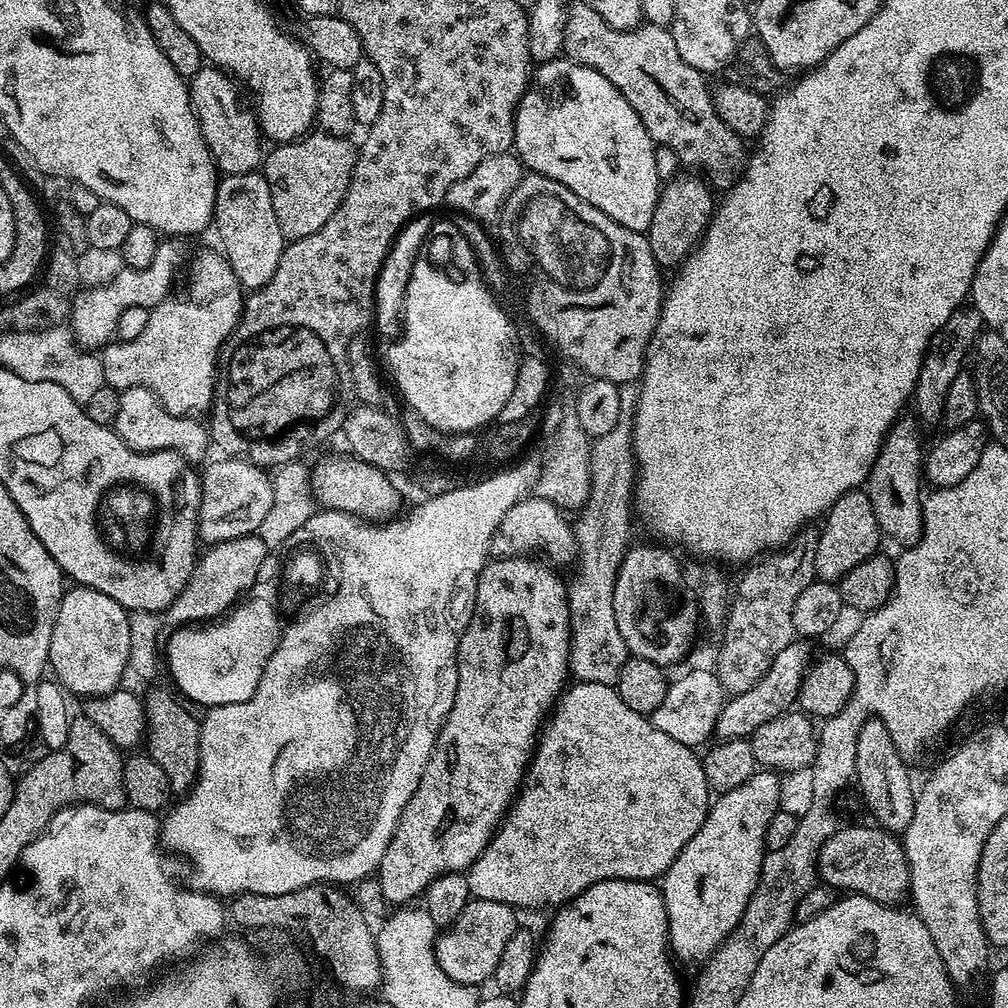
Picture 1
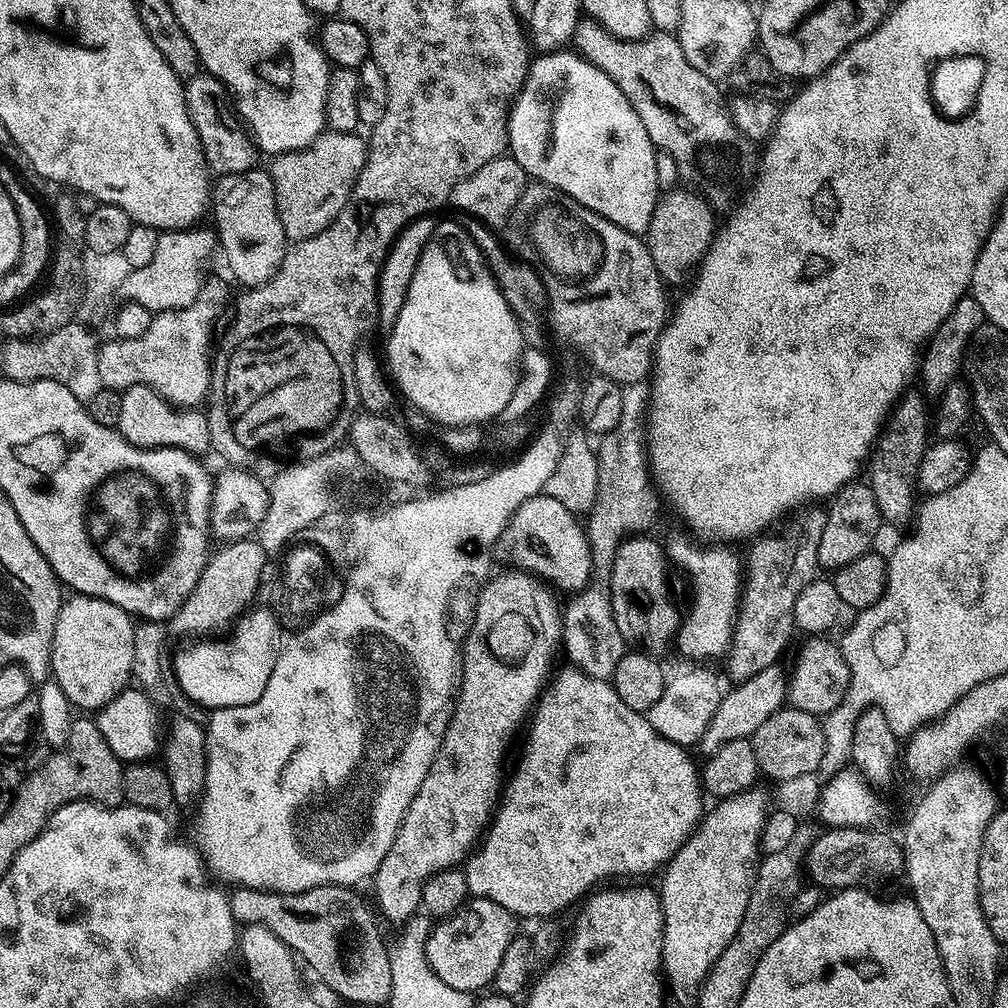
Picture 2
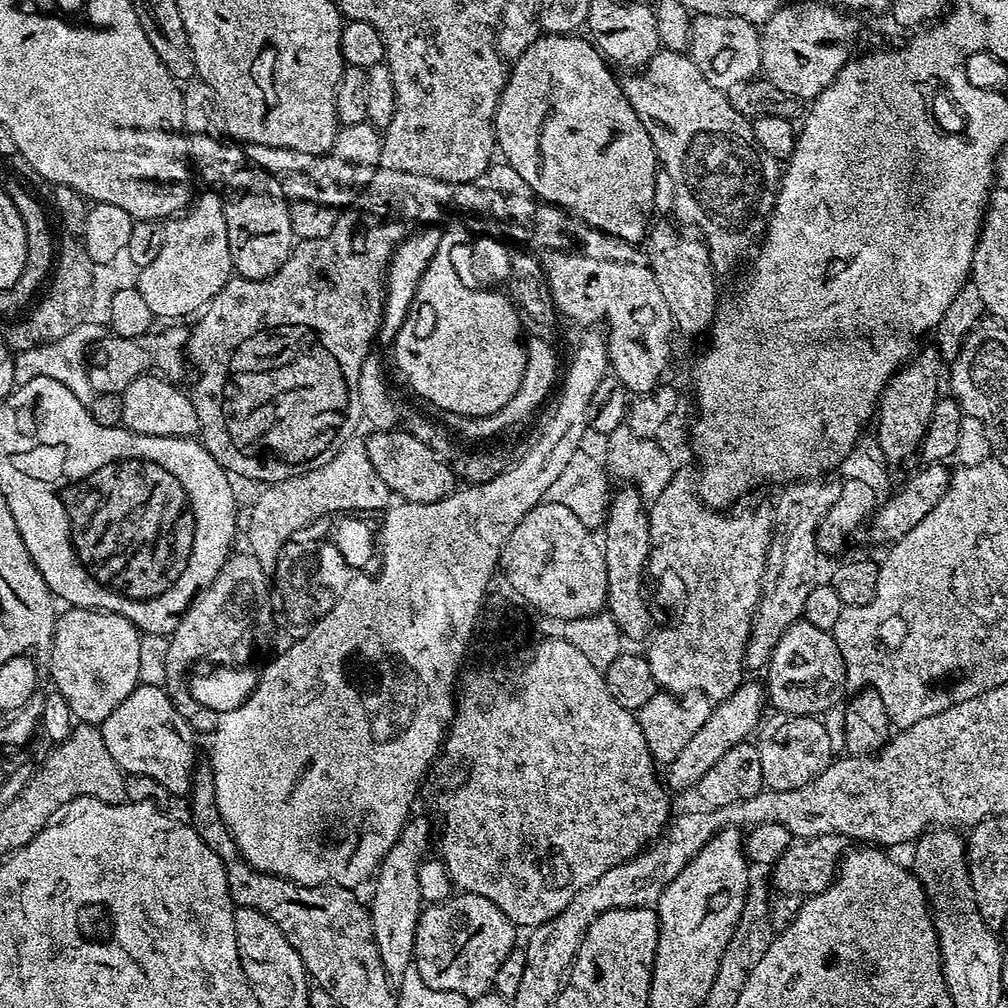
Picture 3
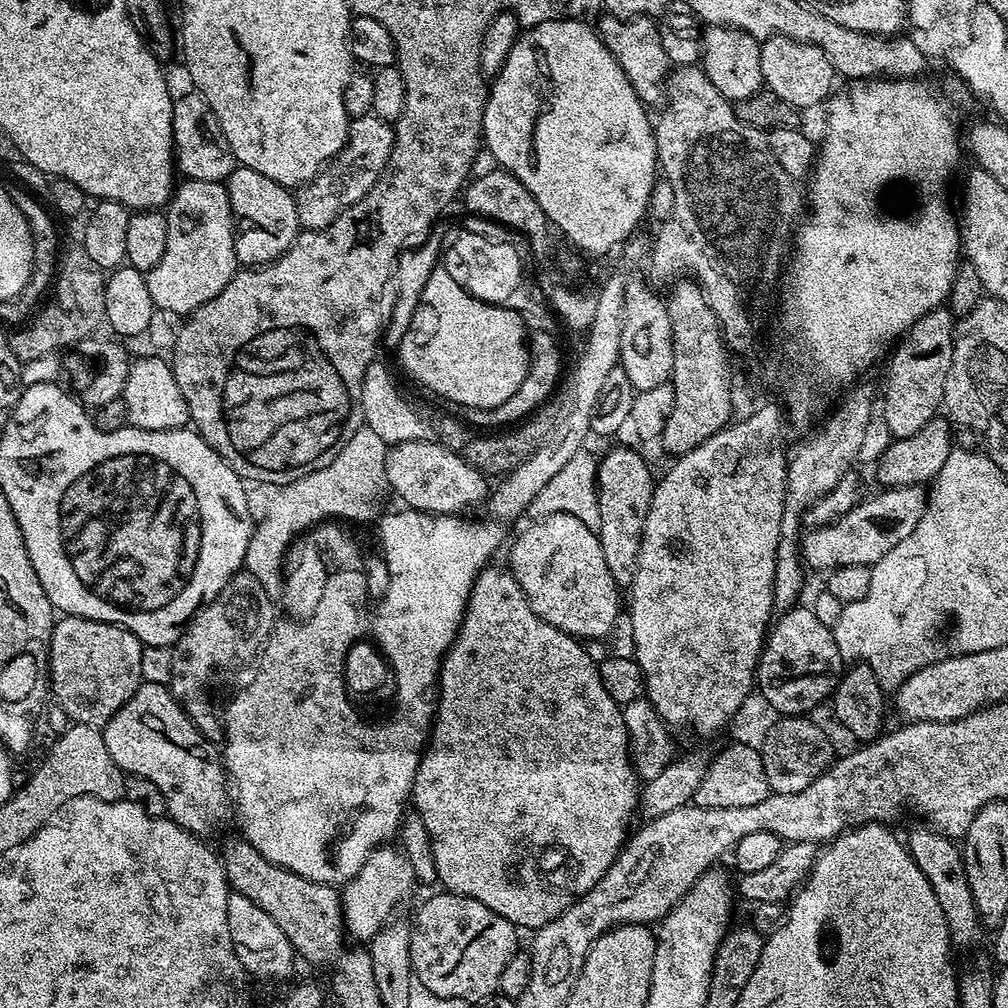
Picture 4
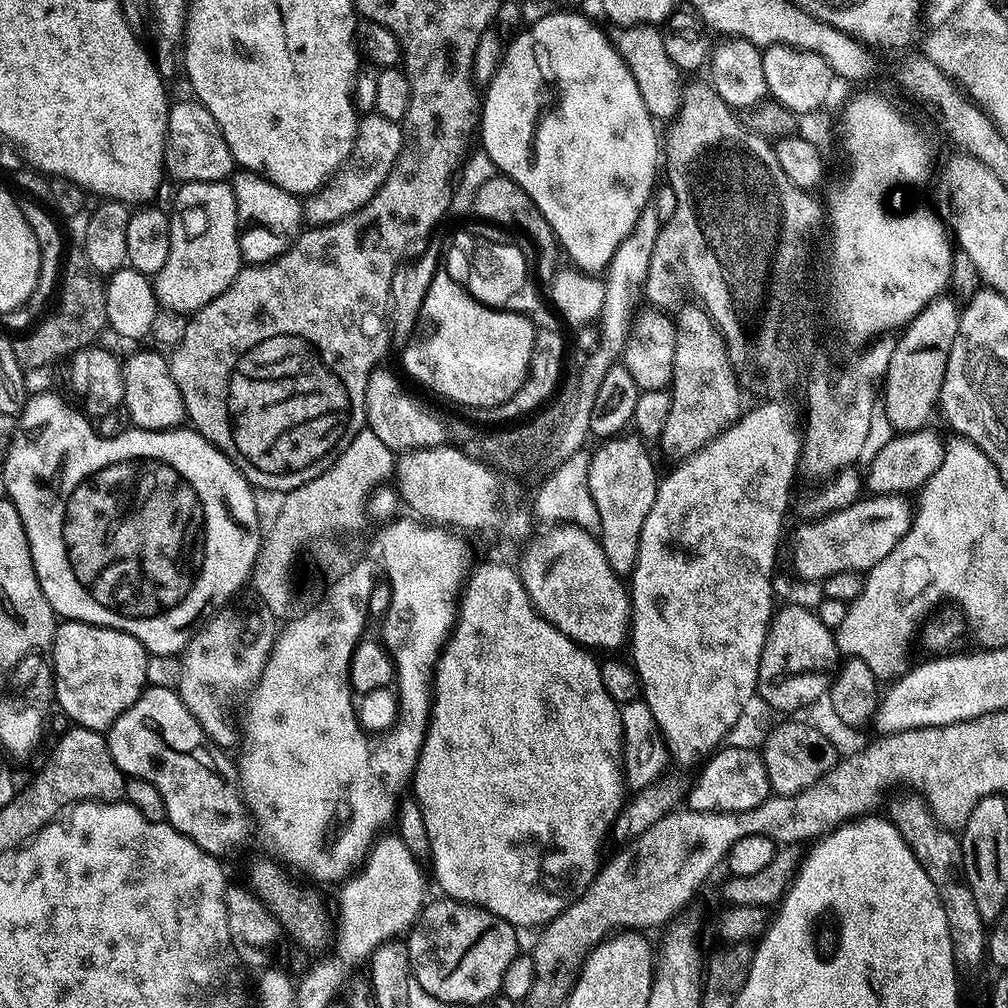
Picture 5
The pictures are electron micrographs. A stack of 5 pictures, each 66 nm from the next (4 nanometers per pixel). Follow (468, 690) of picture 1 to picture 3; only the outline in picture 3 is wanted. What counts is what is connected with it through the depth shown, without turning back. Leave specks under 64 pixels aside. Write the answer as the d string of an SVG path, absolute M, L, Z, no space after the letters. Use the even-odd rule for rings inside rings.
M409 819L400 837L390 846L374 873L376 889L372 892L370 915L374 942L378 942L378 954L389 980L399 982L402 974L413 967L416 955L416 927L420 921L422 901L418 894L418 870L429 855L428 824L424 820Z

